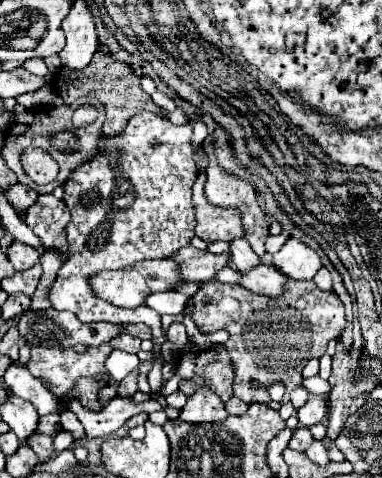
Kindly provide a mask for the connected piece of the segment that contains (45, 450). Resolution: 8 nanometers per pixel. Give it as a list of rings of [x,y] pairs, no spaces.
[[[35,433],[29,441],[29,447],[35,451],[35,455],[39,457],[39,461],[49,461],[55,453],[55,447],[53,447],[53,439],[47,437],[47,435],[41,435],[41,433]]]

